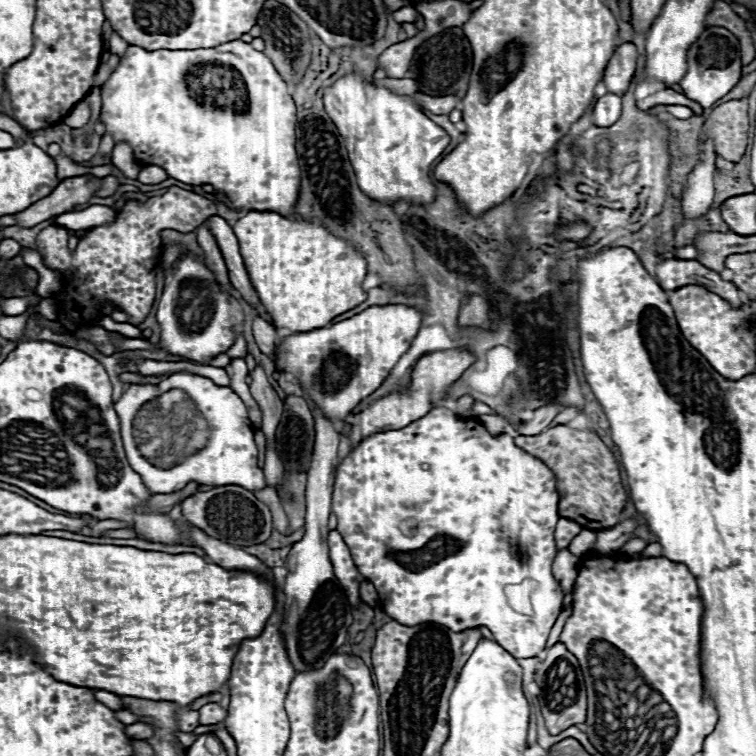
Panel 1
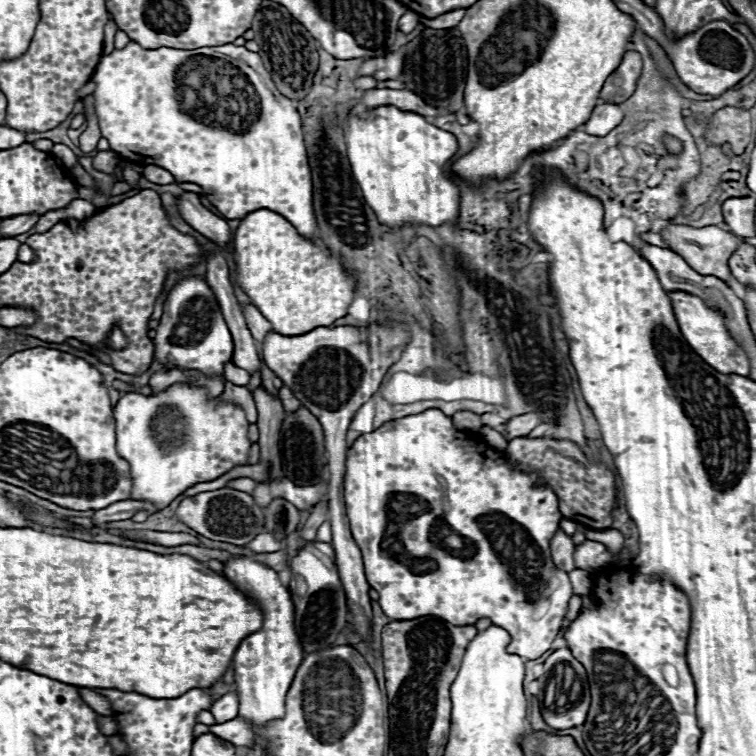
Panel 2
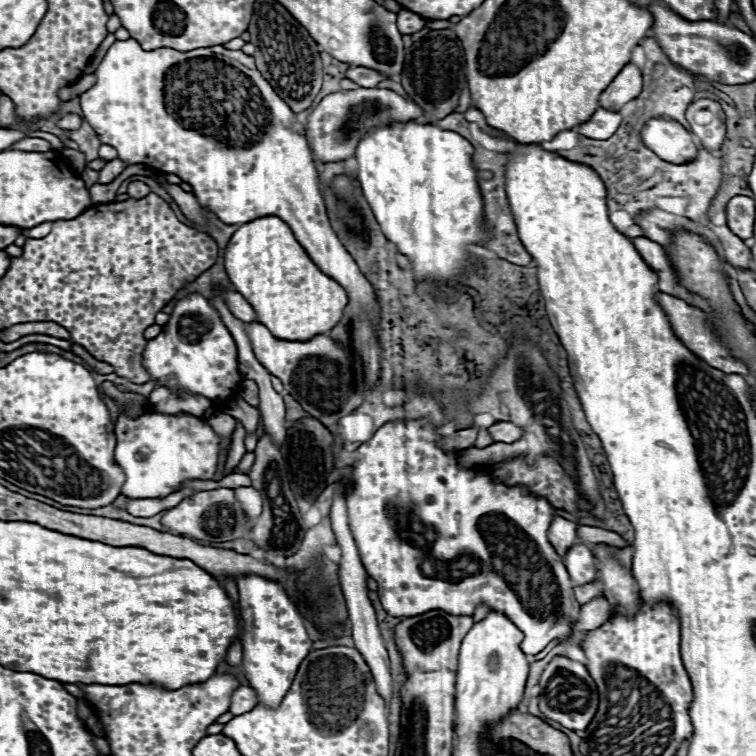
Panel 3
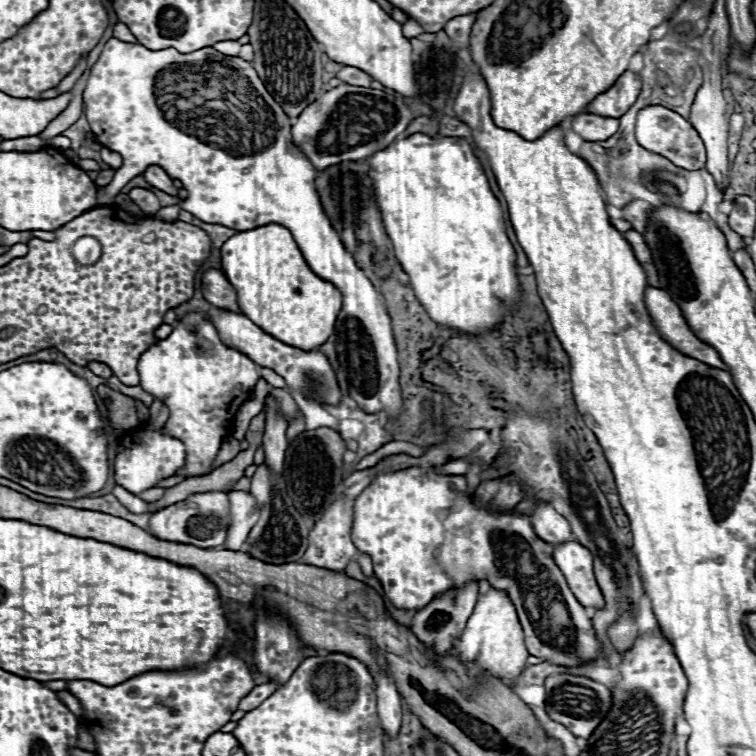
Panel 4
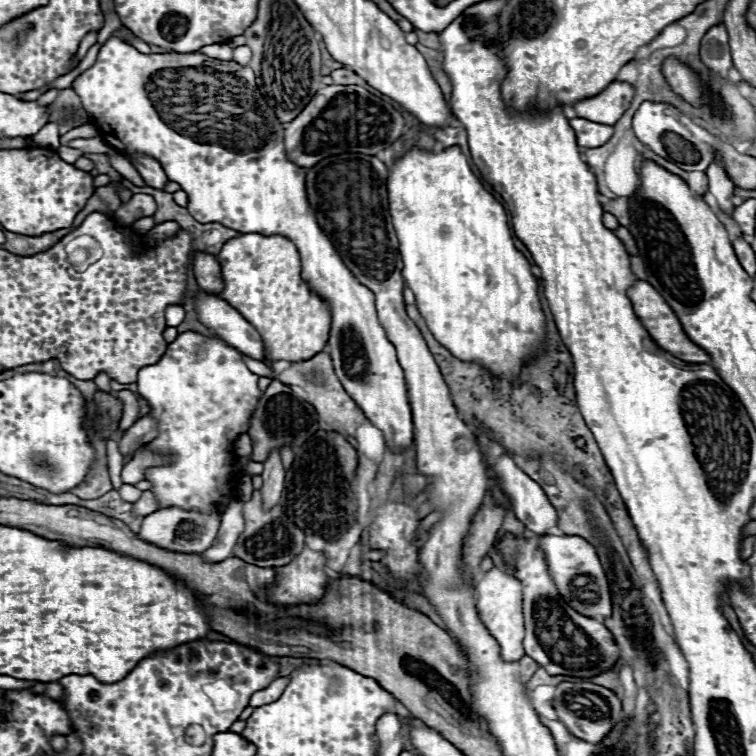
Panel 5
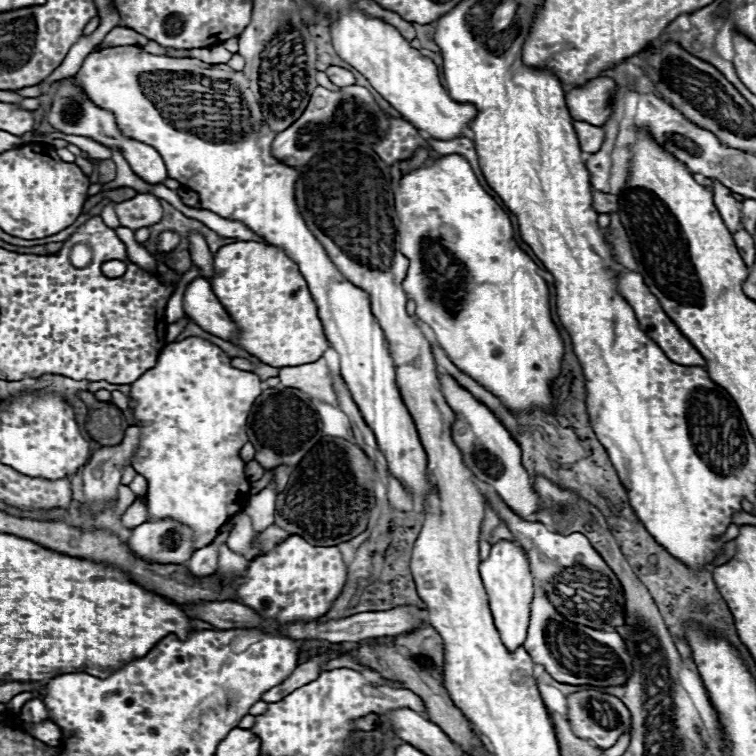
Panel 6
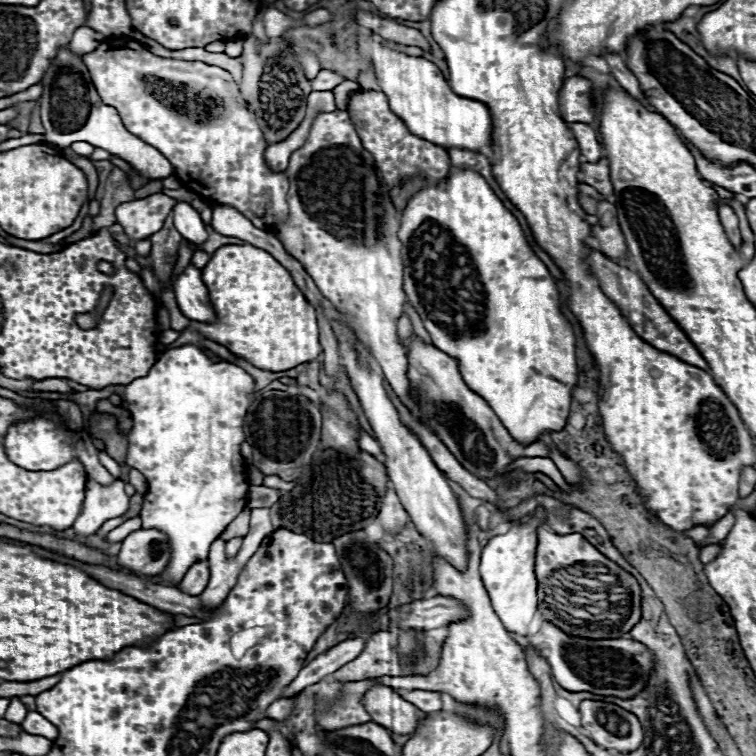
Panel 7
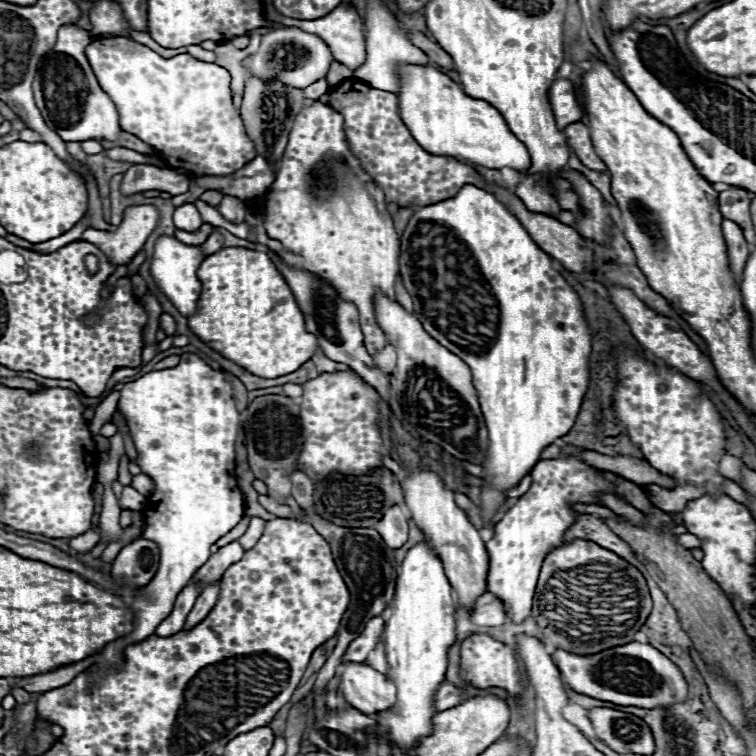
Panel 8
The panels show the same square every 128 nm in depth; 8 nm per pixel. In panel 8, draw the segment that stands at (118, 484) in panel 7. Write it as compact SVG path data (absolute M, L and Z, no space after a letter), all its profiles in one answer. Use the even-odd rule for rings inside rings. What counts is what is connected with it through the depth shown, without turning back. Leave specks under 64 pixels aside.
M124 486L118 504L122 510L142 510L146 506L146 496L140 496L134 488ZM90 526L84 534L72 538L70 546L74 550L78 550L78 552L88 552L88 550L92 550L98 544L98 540L100 540L100 528L98 526Z

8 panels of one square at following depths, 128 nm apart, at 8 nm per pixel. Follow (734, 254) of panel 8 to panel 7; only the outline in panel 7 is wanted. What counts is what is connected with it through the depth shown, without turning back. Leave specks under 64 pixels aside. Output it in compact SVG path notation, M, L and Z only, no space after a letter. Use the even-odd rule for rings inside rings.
M718 202L718 214L720 214L720 222L722 222L722 226L724 226L730 242L732 242L736 248L740 248L740 242L742 242L742 240L740 240L740 230L738 230L738 216L736 216L736 212L734 212L726 202Z

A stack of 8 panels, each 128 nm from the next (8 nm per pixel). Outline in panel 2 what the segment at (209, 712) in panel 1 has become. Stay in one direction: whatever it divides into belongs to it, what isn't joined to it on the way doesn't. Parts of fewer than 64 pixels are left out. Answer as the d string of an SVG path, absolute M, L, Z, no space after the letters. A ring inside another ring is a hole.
M228 692L220 700L216 700L210 706L210 712L212 712L212 716L218 724L234 720L238 716L238 696L236 696L236 692Z

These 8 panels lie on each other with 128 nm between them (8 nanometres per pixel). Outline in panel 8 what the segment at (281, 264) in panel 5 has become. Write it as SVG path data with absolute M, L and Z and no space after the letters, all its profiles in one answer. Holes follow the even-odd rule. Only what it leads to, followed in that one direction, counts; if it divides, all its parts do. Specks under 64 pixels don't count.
M238 246L222 248L216 254L204 258L204 262L198 268L198 278L202 280L202 294L198 300L198 312L194 316L188 316L188 328L224 358L236 362L238 366L246 368L256 376L278 378L298 370L304 362L308 362L314 356L318 348L316 336L306 330L304 314L296 306L292 290L288 288L284 276L266 252Z

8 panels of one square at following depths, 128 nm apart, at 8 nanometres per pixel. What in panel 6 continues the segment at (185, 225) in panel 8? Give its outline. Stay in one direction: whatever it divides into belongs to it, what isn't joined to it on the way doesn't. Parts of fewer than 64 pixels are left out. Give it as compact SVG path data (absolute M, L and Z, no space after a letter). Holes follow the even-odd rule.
M190 234L190 256L192 264L198 266L202 278L212 278L212 252L208 250L208 244L204 236L200 234Z

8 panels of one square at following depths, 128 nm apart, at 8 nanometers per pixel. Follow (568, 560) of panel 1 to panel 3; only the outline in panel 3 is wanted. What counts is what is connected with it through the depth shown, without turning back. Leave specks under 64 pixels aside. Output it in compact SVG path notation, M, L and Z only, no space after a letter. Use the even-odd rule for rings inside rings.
M556 516L548 528L548 540L562 558L574 546L574 538L576 538L576 524L562 516Z

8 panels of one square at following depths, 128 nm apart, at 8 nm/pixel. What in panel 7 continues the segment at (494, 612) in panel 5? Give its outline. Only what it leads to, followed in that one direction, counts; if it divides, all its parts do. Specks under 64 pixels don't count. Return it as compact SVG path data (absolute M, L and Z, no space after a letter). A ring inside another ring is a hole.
M538 510L534 516L526 516L524 524L510 524L506 534L490 538L482 550L480 574L490 594L492 608L502 620L504 628L512 636L526 636L528 626L536 614L536 576L534 576L534 554L536 554L536 528L544 524L544 512Z

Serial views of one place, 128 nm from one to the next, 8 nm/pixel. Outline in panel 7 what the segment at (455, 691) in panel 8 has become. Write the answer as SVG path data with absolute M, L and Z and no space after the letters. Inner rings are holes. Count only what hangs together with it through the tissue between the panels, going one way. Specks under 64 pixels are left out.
M402 690L400 696L408 702L412 702L416 708L420 708L426 714L438 712L442 708L442 698L440 692L426 692L426 690Z

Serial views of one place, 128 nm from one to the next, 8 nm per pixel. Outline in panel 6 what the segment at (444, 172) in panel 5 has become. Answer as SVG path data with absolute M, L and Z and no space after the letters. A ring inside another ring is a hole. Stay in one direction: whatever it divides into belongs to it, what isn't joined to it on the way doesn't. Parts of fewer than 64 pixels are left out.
M450 154L450 156L442 156L438 160L434 160L430 166L420 166L408 174L402 176L398 188L394 190L394 204L396 204L396 214L400 220L398 226L398 234L402 238L400 242L400 252L410 260L406 278L402 282L404 292L408 294L408 298L412 298L416 302L416 316L428 324L434 334L438 344L444 348L444 352L448 354L448 358L470 378L474 378L480 386L484 386L486 390L490 390L494 396L498 396L502 400L502 404L506 408L514 410L532 410L532 408L550 408L550 380L554 380L560 372L560 362L562 362L562 354L564 354L564 344L562 338L558 334L558 328L552 322L550 316L550 304L548 304L548 286L544 282L544 278L538 274L538 266L536 262L514 242L514 232L512 232L512 222L508 218L508 214L502 210L502 206L482 188L482 184L478 182L476 174L472 172L470 164L466 162L466 158L462 158L460 154Z

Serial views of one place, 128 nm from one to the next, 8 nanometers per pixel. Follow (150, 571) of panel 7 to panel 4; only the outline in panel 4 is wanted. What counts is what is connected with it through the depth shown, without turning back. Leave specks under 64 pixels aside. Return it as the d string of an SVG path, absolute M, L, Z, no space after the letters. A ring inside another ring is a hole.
M202 492L192 494L182 502L166 506L152 514L150 518L150 534L156 538L168 538L170 542L188 542L200 548L216 548L224 544L230 528L230 500L228 492Z

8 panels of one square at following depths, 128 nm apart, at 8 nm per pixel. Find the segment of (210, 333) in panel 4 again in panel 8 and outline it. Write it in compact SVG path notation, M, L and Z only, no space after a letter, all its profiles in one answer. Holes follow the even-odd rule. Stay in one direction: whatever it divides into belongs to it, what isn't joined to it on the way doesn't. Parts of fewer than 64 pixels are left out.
M184 352L180 356L180 364L174 368L152 370L142 378L124 384L122 398L118 410L124 414L130 434L136 446L136 460L142 468L142 474L154 480L154 492L148 496L146 506L142 510L146 528L142 532L144 538L154 540L160 546L160 568L150 584L144 586L144 592L130 602L134 610L134 630L110 642L102 654L100 664L104 666L118 666L122 662L122 650L130 644L146 640L154 634L156 626L172 612L174 600L178 592L192 580L194 572L210 558L210 546L228 534L244 516L244 498L236 482L236 436L240 426L240 414L234 404L234 388L230 380L232 372L228 370L214 370L210 368L200 356Z

